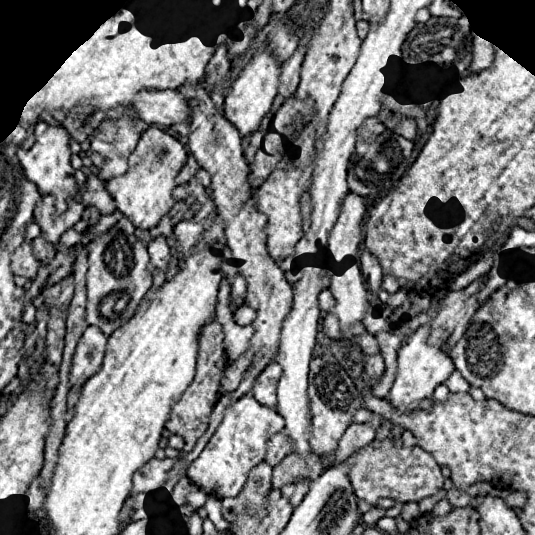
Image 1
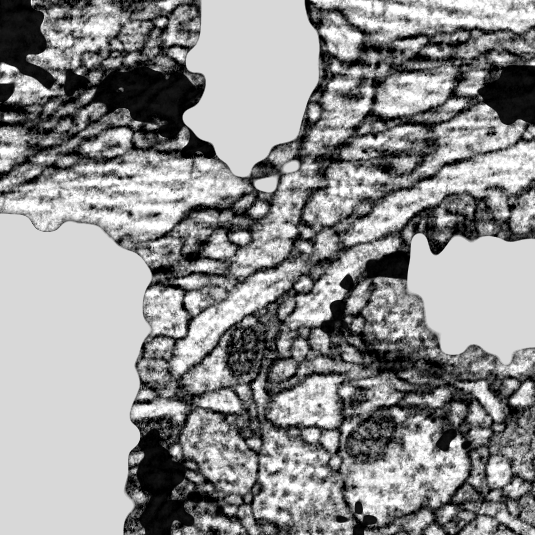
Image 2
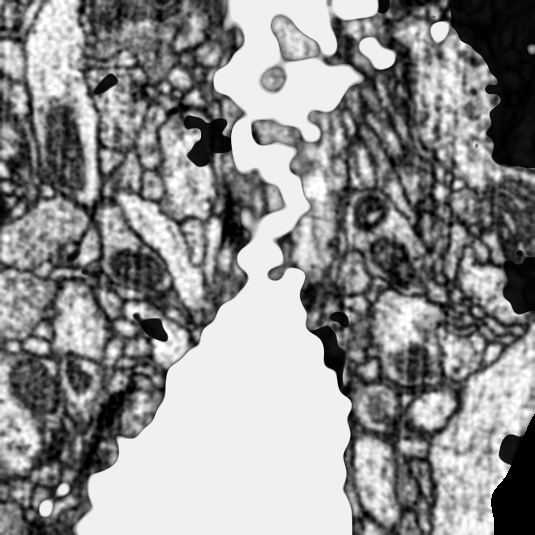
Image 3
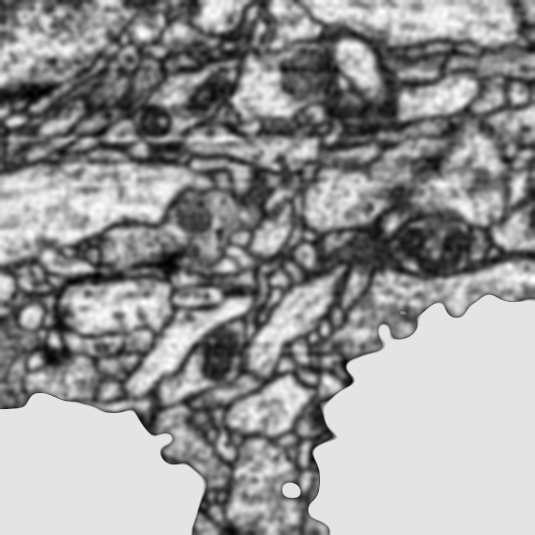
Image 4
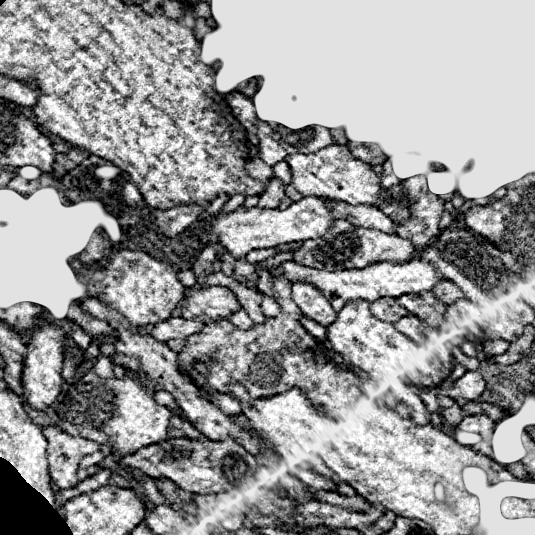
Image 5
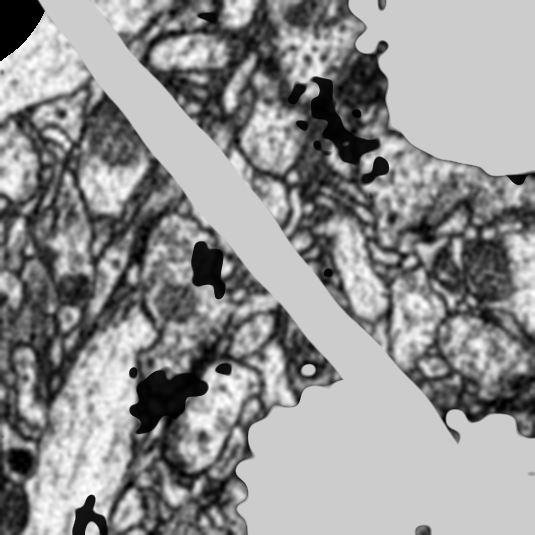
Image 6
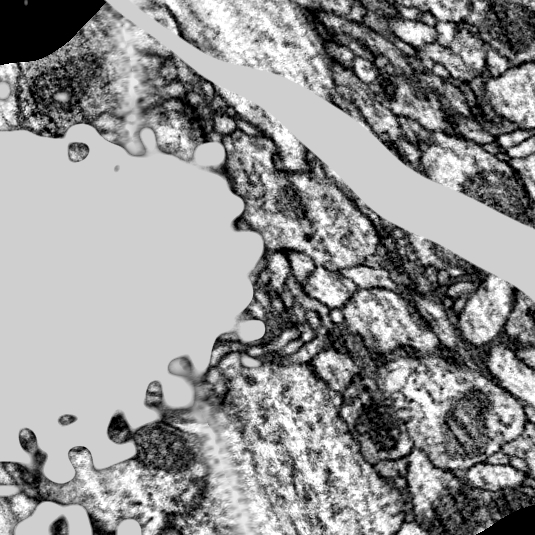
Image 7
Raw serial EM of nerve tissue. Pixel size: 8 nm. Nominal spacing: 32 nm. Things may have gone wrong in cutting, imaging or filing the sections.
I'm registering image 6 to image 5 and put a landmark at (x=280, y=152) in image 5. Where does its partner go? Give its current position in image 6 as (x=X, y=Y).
(x=425, y=257)

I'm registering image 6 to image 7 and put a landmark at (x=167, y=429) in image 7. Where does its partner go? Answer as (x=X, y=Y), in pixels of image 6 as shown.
(x=469, y=275)

